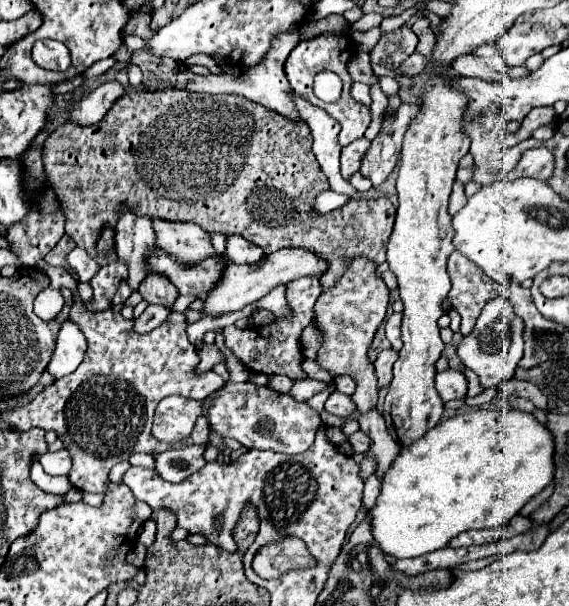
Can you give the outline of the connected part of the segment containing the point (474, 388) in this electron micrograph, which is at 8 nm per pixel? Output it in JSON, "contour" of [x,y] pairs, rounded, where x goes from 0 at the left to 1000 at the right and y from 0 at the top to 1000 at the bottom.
{"contour":[[[817,609],[814,616],[817,616],[821,629],[824,629],[824,649],[821,649],[821,655],[835,655],[835,652],[842,652],[842,649],[849,645],[849,639],[842,635],[842,625],[838,625],[838,619],[835,619],[831,612],[824,612],[824,609]]]}

